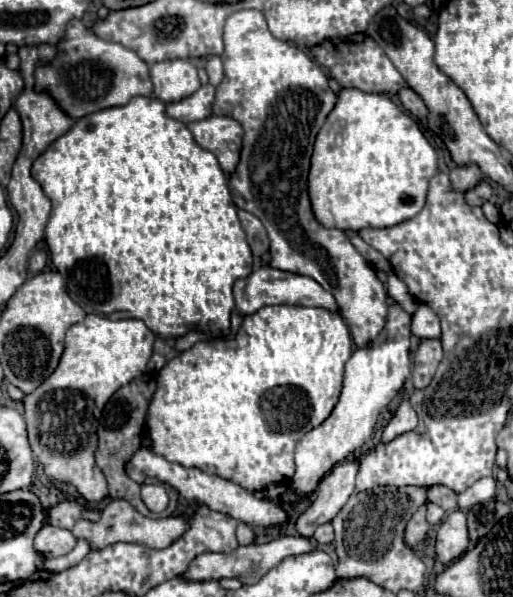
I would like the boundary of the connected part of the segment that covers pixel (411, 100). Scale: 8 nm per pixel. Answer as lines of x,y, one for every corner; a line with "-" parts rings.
409,86
401,88
401,92
399,92
399,100
401,100
401,106
403,106
411,116
415,116
417,120
425,120
425,116
427,116
427,108
425,108
423,100
421,100

